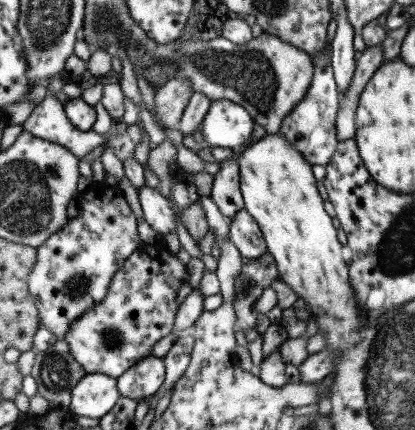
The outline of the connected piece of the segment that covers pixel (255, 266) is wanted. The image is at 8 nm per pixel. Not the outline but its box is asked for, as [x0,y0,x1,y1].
[232,251,277,333]

